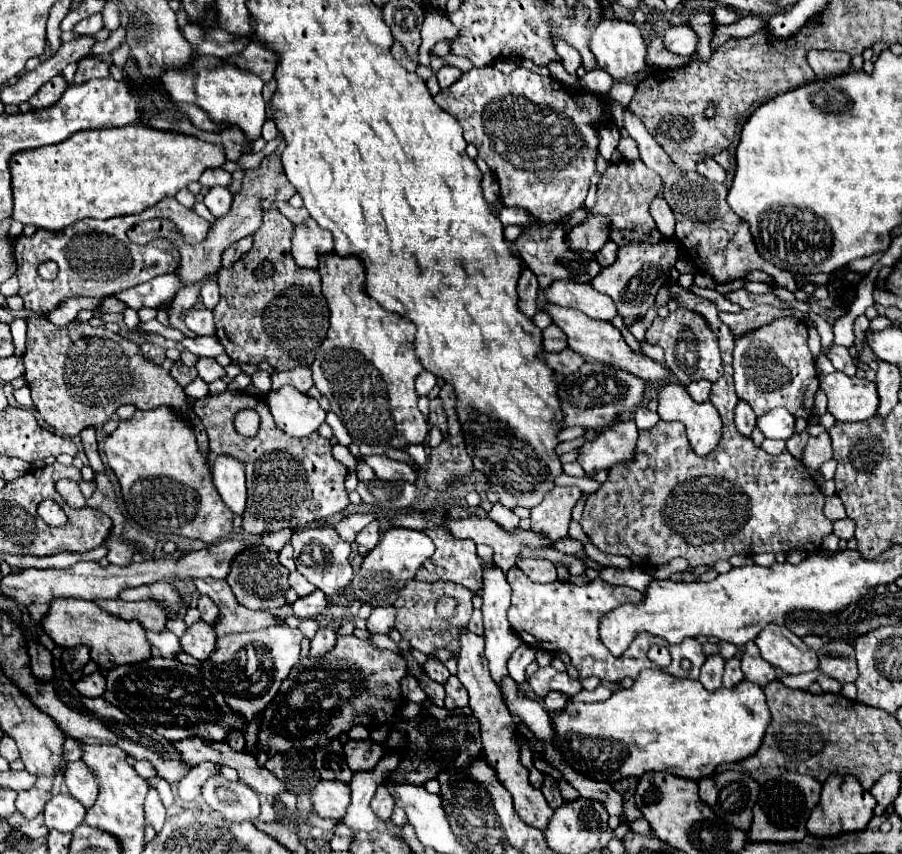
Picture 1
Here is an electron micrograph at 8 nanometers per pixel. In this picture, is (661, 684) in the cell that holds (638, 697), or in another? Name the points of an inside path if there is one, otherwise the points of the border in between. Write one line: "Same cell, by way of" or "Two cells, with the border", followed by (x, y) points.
Same cell, by way of (650, 685)

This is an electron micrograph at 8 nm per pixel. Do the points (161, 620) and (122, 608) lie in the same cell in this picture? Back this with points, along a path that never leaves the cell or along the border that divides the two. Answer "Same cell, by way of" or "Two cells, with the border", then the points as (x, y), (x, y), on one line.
Same cell, by way of (143, 608)

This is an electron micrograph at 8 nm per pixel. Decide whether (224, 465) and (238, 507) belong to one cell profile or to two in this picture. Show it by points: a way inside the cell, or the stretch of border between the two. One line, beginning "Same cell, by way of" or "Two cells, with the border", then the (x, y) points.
Same cell, by way of (225, 486)

